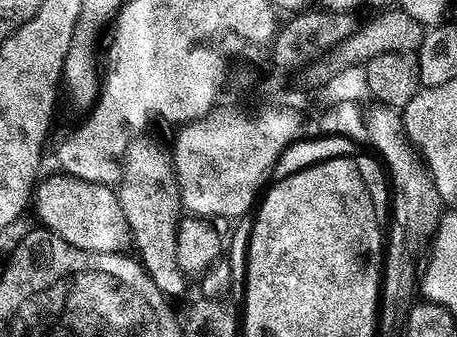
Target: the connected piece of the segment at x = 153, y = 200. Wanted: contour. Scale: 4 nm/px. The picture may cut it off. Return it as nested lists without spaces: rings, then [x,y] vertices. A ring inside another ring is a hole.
[[[130,147],[123,179],[116,189],[136,255],[155,286],[167,298],[181,295],[187,286],[187,274],[179,266],[178,227],[183,219],[179,186],[170,155],[157,148]]]

